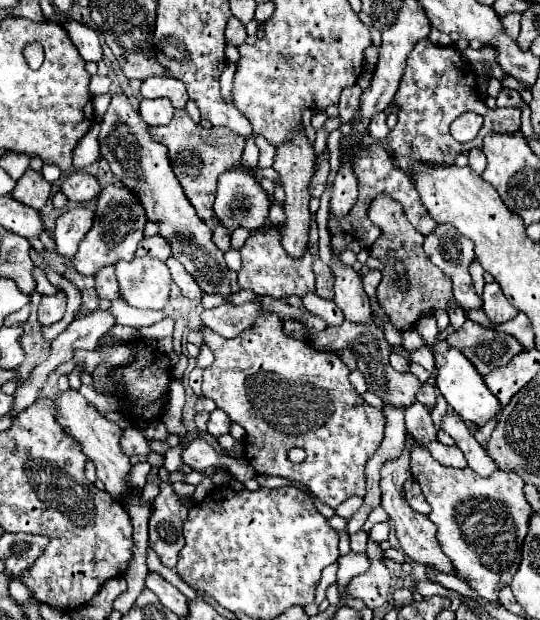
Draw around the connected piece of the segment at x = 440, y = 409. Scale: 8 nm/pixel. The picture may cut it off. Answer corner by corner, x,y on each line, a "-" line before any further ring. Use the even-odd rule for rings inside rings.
438,392
437,404
431,412
432,420
438,431
441,429
440,422
442,422
442,418
444,417
444,414
446,414
447,411
448,404
446,400
443,398
443,396

